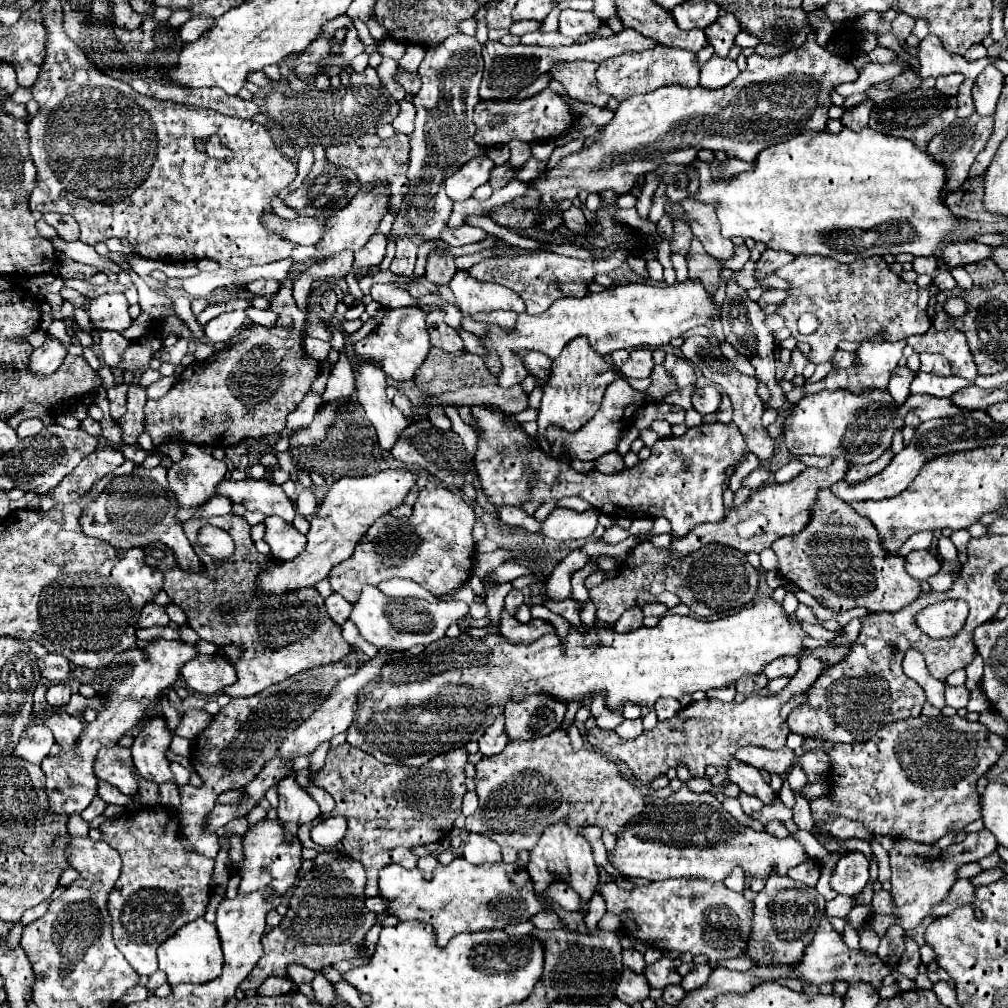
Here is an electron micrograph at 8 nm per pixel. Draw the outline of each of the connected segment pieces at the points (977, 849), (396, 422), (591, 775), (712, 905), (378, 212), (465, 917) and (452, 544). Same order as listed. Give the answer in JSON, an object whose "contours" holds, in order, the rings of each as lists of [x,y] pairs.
{"contours":[[[[988,829],[968,833],[962,843],[950,845],[946,849],[930,849],[928,845],[922,845],[922,843],[898,839],[894,843],[894,849],[888,853],[890,855],[890,867],[892,867],[890,895],[894,899],[894,913],[882,915],[882,913],[870,911],[866,923],[870,925],[872,931],[878,933],[878,937],[884,937],[888,927],[892,927],[892,925],[900,925],[906,933],[914,931],[918,927],[918,923],[930,915],[932,905],[940,903],[948,895],[950,887],[956,881],[956,867],[962,863],[980,861],[988,853],[996,851],[996,847],[998,847],[998,841]]],[[[360,363],[356,377],[358,401],[376,429],[380,447],[384,451],[392,451],[400,433],[412,423],[386,397],[386,381],[388,379],[382,375],[380,367],[374,367],[372,363]]],[[[560,729],[552,731],[546,737],[522,743],[508,743],[502,753],[484,757],[476,765],[476,793],[480,797],[480,807],[466,819],[466,831],[488,835],[500,847],[512,847],[516,851],[532,851],[544,829],[562,819],[566,819],[572,829],[596,825],[618,835],[618,831],[622,831],[622,827],[644,809],[644,789],[638,783],[634,783],[630,777],[624,777],[616,763],[610,763],[604,755],[598,755],[588,747],[574,751],[568,735]]],[[[690,877],[666,879],[646,887],[636,887],[630,893],[622,891],[616,883],[606,883],[600,887],[600,893],[606,899],[608,911],[620,915],[624,909],[632,909],[638,923],[636,939],[656,945],[660,951],[674,949],[678,953],[706,955],[710,967],[746,953],[746,943],[752,931],[754,903],[742,893],[730,891],[722,881]]],[[[362,191],[344,207],[338,209],[324,227],[322,239],[316,243],[316,259],[332,257],[344,249],[360,251],[368,239],[374,235],[380,219],[386,215],[386,191],[378,191],[378,195],[362,195]]],[[[458,857],[454,859],[450,865],[438,865],[434,869],[434,873],[430,875],[430,879],[422,877],[420,869],[404,869],[398,867],[396,863],[386,865],[378,871],[378,889],[380,889],[380,897],[388,901],[388,915],[398,917],[398,921],[422,921],[426,925],[434,927],[436,933],[436,941],[438,947],[444,947],[450,937],[458,935],[458,933],[476,933],[476,931],[484,931],[484,929],[504,929],[506,925],[516,925],[526,921],[530,915],[538,913],[544,909],[544,903],[540,899],[540,895],[534,893],[534,885],[530,883],[530,875],[528,871],[514,863],[488,863],[486,867],[474,867],[472,863],[466,863],[466,859]]],[[[432,479],[420,491],[410,517],[396,519],[386,513],[376,519],[376,523],[360,539],[360,545],[364,545],[356,547],[352,559],[340,563],[330,573],[328,581],[332,585],[332,591],[354,605],[364,585],[378,585],[380,581],[402,577],[416,581],[432,595],[450,593],[452,589],[464,585],[472,575],[470,567],[474,563],[474,523],[474,509],[462,499],[462,495],[448,491],[436,479]]]]}

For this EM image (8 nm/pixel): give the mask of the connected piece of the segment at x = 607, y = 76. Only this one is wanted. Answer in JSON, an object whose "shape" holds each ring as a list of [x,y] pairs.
{"shape":[[[658,46],[650,51],[640,53],[630,52],[620,56],[610,57],[600,63],[596,71],[596,83],[598,91],[622,101],[630,95],[638,93],[650,93],[664,85],[682,85],[682,87],[698,87],[700,69],[696,63],[696,55],[682,49]]]}

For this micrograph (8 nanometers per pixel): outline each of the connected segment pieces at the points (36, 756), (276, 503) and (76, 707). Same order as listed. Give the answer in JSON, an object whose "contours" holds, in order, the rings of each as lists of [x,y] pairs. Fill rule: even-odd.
{"contours":[[[[30,725],[26,733],[22,735],[20,743],[14,747],[12,757],[24,759],[28,763],[40,765],[42,759],[48,755],[50,747],[54,745],[54,737],[50,735],[50,729],[44,725]]],[[[246,479],[246,481],[222,481],[218,493],[228,495],[234,503],[244,505],[248,511],[260,511],[264,515],[278,515],[286,523],[292,523],[296,507],[284,489],[266,479]]],[[[74,693],[74,695],[72,695],[72,699],[70,699],[70,703],[68,703],[66,707],[62,707],[62,711],[70,713],[70,715],[80,715],[80,713],[82,713],[86,707],[96,709],[98,705],[100,705],[100,699],[98,699],[98,697],[86,699],[86,697],[82,697],[80,693]]]]}

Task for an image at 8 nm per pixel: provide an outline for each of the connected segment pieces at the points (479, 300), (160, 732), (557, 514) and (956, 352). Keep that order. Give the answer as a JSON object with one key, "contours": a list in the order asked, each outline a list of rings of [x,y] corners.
{"contours":[[[[458,269],[450,281],[450,289],[456,295],[458,309],[464,315],[495,310],[525,312],[525,304],[518,293],[498,283],[484,283],[470,277],[466,269]]],[[[162,717],[146,719],[144,729],[132,745],[132,761],[140,777],[144,777],[146,781],[154,781],[158,785],[174,781],[174,775],[170,771],[170,759],[166,757],[170,741],[172,735]]],[[[556,507],[542,521],[542,535],[550,539],[584,539],[594,533],[598,525],[598,511],[576,513],[572,509]]],[[[930,327],[924,335],[912,335],[906,341],[916,353],[944,355],[950,361],[952,375],[964,377],[968,381],[976,379],[976,363],[970,355],[966,337],[962,337],[958,329],[952,327],[946,331],[936,331],[936,327]]]]}

